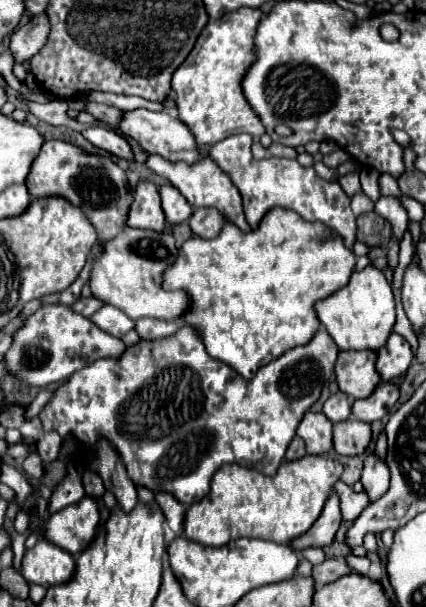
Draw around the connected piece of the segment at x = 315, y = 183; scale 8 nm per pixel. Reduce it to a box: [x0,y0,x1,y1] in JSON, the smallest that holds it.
[208,133,356,247]

